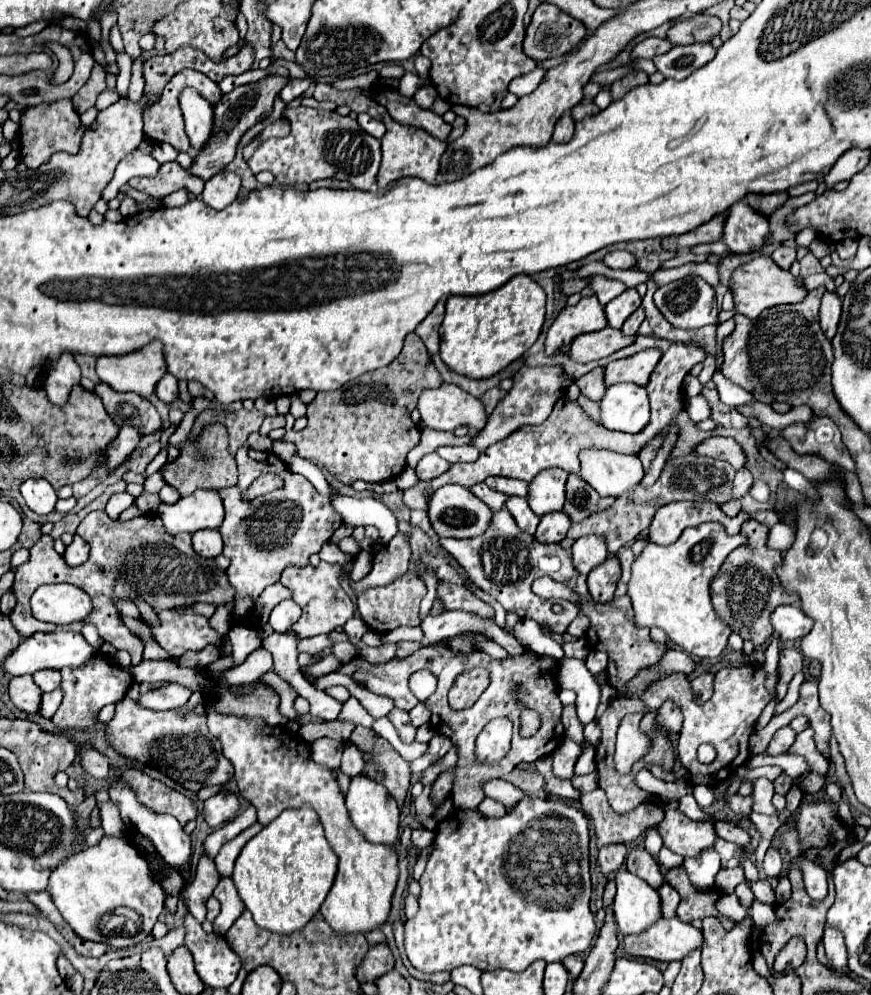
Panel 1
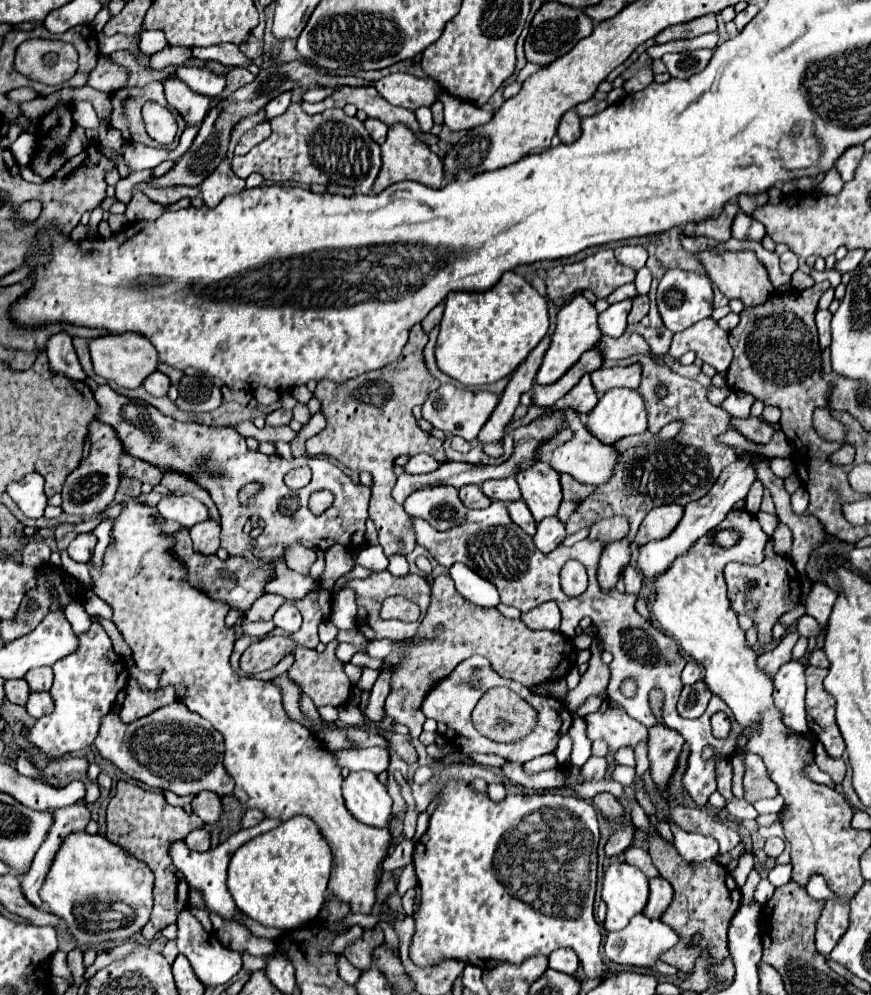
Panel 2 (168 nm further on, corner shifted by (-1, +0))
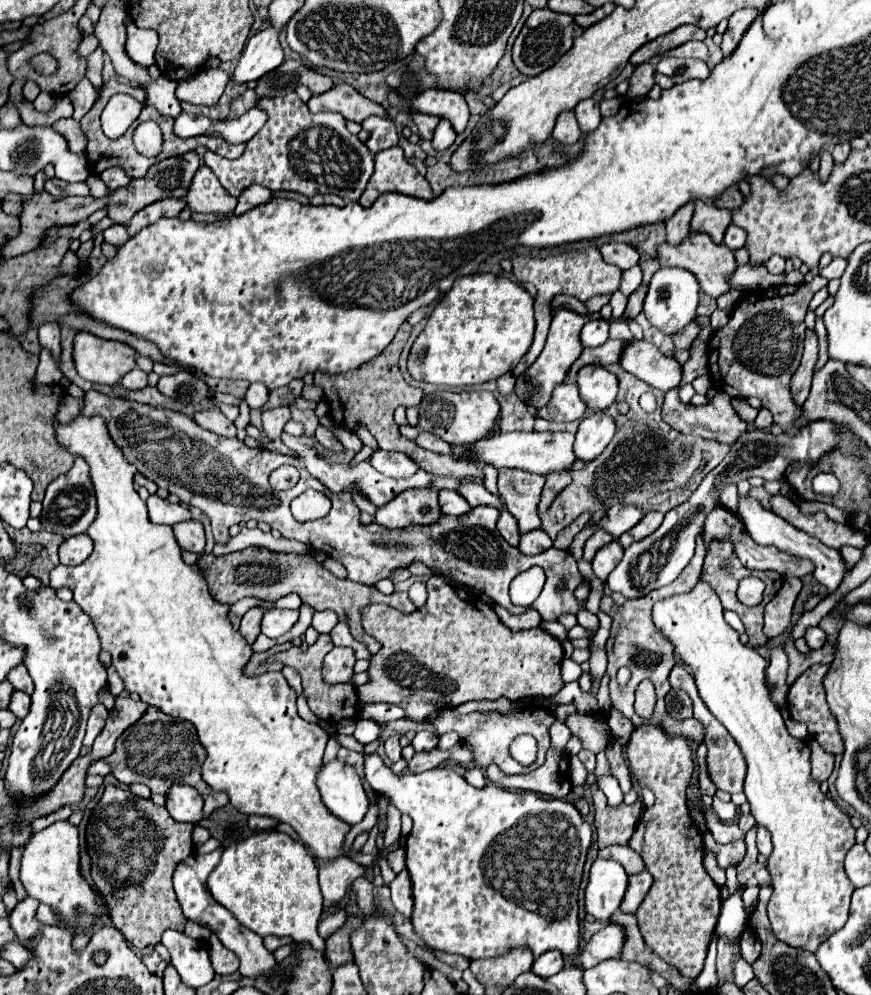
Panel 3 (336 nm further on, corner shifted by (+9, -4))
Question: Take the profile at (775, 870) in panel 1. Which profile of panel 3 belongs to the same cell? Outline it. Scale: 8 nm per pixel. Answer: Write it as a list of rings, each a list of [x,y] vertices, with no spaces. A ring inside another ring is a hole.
[[[758,826],[758,840],[756,840],[756,846],[758,846],[758,852],[760,856],[768,858],[770,852],[772,852],[772,842],[770,842],[770,834],[766,832],[766,828]]]

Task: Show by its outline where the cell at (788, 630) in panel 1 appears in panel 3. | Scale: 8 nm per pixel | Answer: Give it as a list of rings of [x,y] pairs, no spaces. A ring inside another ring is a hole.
[[[812,626],[812,628],[808,628],[808,630],[806,630],[804,640],[808,642],[808,646],[810,646],[810,648],[820,648],[820,646],[824,644],[824,640],[826,640],[826,634],[824,634],[824,630],[822,630],[822,628]]]

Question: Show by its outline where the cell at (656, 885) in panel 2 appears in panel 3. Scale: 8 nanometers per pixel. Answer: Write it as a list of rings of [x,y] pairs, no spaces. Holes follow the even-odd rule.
[[[648,872],[642,874],[634,874],[628,880],[628,890],[626,890],[626,900],[622,900],[620,910],[624,914],[634,914],[638,910],[638,906],[642,904],[642,900],[646,898],[646,894],[652,888],[652,878]]]

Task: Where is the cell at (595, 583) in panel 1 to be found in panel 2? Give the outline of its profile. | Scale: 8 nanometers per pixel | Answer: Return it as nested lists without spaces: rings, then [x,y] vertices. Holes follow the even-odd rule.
[[[622,538],[618,542],[608,544],[602,552],[600,566],[598,566],[600,588],[606,592],[612,590],[628,564],[630,564],[630,542]]]

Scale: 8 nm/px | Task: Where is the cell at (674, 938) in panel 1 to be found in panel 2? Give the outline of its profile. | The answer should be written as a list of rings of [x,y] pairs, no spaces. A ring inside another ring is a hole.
[[[634,916],[624,930],[608,932],[606,958],[622,966],[652,966],[662,952],[678,942],[678,934],[660,920]]]

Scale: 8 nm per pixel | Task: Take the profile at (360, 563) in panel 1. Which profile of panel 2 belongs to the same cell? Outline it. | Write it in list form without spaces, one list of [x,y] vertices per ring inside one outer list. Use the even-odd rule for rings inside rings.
[[[338,590],[332,596],[332,620],[340,630],[356,628],[356,600],[352,590]]]

